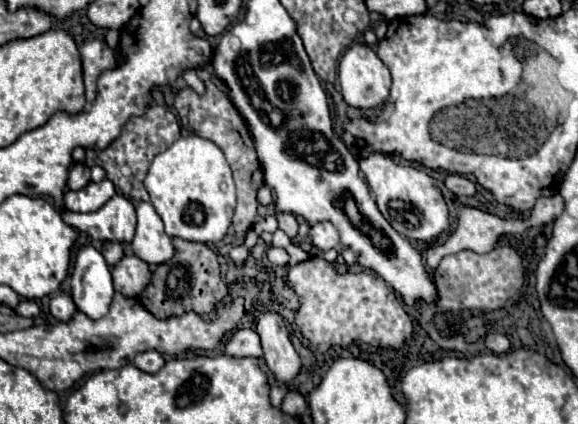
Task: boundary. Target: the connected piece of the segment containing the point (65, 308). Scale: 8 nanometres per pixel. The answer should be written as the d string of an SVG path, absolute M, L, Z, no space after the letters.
M58 292L56 296L52 296L50 298L50 314L60 322L72 320L72 316L76 314L76 308L74 308L74 302L70 300L70 294Z

